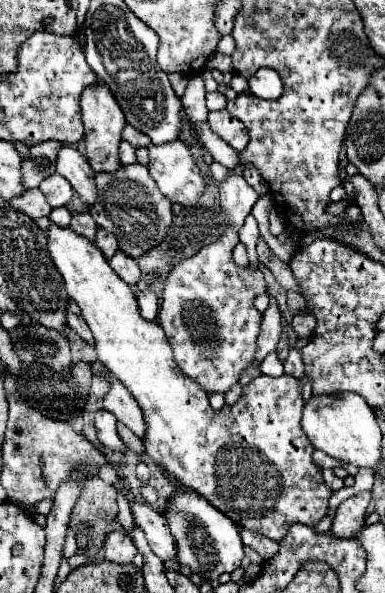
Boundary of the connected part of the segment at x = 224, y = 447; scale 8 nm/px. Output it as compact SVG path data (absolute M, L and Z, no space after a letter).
M51 224L49 252L65 280L69 298L79 304L81 314L95 336L97 360L103 362L103 366L117 376L139 402L147 424L147 440L143 444L147 454L157 464L163 464L169 472L175 472L183 486L201 494L239 528L251 528L275 542L287 536L291 524L317 524L323 516L327 516L329 498L333 492L323 482L321 468L311 458L313 446L301 430L303 396L295 378L287 374L279 378L259 376L247 388L243 388L241 398L233 406L225 404L223 410L213 410L209 406L207 392L179 370L163 328L139 314L137 298L131 286L125 284L113 272L113 268L109 268L105 256L93 242L79 238L75 232L71 232L71 228Z

